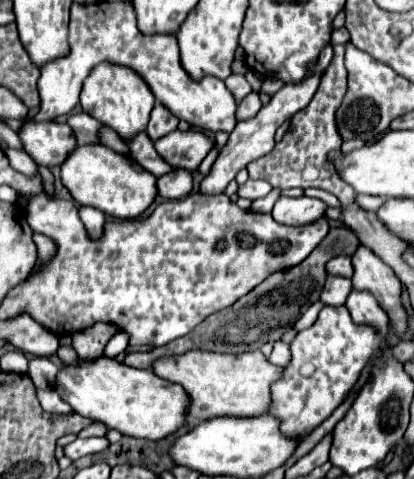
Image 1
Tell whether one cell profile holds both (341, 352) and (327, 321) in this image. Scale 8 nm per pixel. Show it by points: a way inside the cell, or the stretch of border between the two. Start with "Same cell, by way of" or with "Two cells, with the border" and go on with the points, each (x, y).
Same cell, by way of (337, 339)

